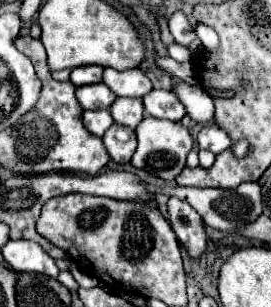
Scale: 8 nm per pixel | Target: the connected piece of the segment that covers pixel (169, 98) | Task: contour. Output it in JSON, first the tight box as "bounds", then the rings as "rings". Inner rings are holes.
{"bounds":[143,89,185,121],"rings":[[[153,89],[143,97],[145,111],[151,117],[169,119],[169,121],[181,121],[185,115],[183,103],[167,89]]]}

